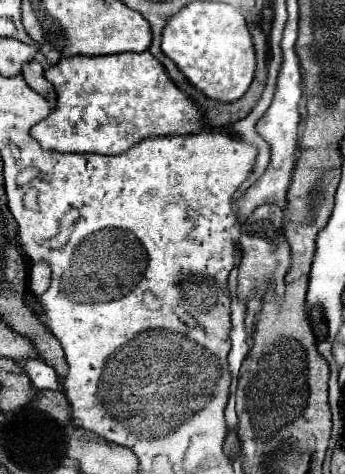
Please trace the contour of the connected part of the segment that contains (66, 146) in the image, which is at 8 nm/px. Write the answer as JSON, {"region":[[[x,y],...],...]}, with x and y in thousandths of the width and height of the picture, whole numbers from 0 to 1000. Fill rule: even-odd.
{"region":[[[345,112],[345,116],[206,116],[130,150],[130,162],[165,192],[165,226],[154,238],[90,272],[90,285],[125,314],[177,323],[287,323],[339,327],[386,310],[420,289],[461,285],[548,285],[594,272],[577,226],[490,167],[478,141],[432,112]]]}

